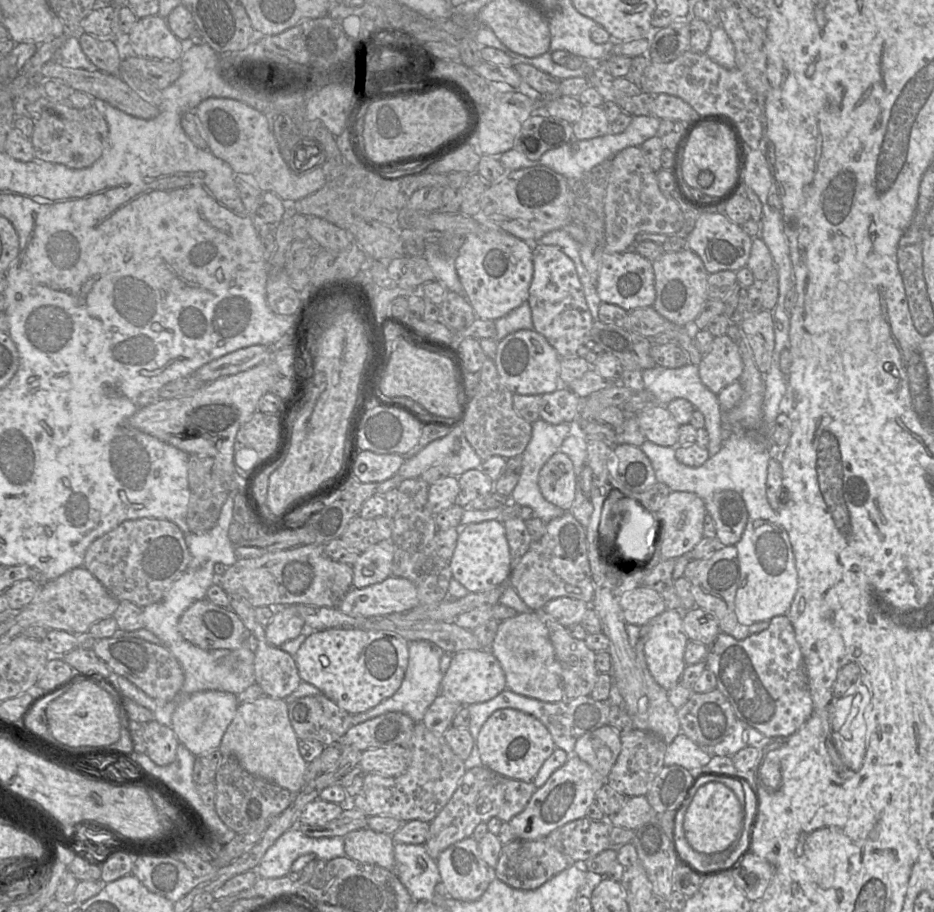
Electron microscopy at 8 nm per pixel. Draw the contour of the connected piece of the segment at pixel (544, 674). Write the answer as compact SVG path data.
M528 611L501 621L490 652L499 661L506 678L506 688L512 692L544 702L565 699L561 665L556 658L541 611Z

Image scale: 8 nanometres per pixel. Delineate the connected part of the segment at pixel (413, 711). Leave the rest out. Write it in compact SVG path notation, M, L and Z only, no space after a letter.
M427 641L409 643L408 667L399 689L390 697L366 712L351 716L353 726L388 712L402 712L410 716L415 723L422 722L426 710L441 691L443 674L440 670L440 659L444 651Z

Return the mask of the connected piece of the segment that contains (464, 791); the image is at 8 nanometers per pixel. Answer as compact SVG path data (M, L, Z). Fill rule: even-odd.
M485 766L466 770L450 800L430 822L430 830L424 847L431 858L438 856L451 845L471 837L475 827L497 817L509 822L520 813L537 788L532 781L521 781L499 775Z

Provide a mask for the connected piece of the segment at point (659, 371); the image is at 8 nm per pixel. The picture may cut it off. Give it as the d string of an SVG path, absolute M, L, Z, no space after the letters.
M690 363L678 369L655 366L644 370L642 378L644 388L655 396L659 405L667 406L675 399L685 399L695 407L695 410L700 411L704 416L704 428L709 437L708 453L712 457L719 452L722 446L722 410L717 395L712 393L702 383L699 377L698 366Z

